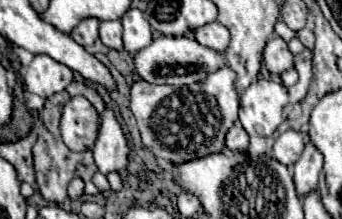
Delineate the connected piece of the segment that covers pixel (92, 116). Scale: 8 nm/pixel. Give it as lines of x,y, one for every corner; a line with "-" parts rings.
78,95
66,103
60,119
60,131
70,151
80,153
82,149
94,147
98,137
98,113
86,97

